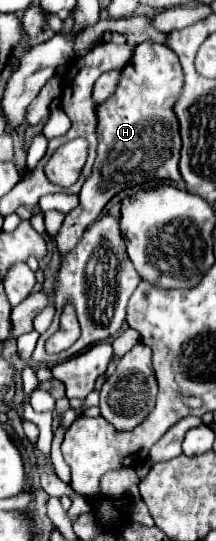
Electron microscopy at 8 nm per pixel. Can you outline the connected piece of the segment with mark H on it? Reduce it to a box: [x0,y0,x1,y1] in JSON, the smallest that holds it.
[56,40,182,254]

